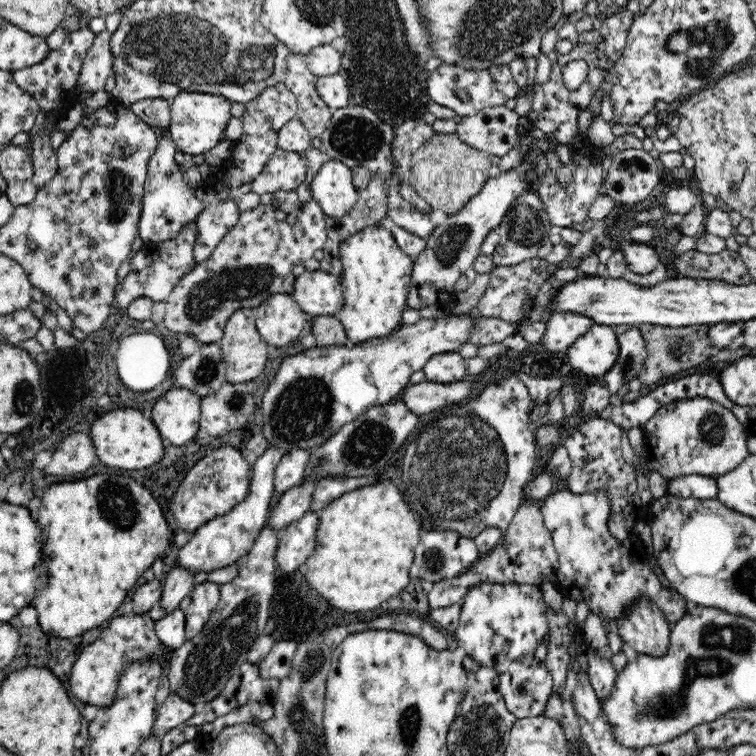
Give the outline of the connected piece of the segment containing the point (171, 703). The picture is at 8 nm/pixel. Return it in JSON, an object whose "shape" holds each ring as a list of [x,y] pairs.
{"shape":[[[171,692],[158,706],[152,732],[156,736],[162,737],[172,728],[180,727],[193,718],[196,714],[194,709],[194,704]]]}

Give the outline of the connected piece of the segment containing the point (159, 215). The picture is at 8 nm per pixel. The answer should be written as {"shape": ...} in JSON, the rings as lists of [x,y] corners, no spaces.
{"shape":[[[166,129],[165,135],[159,138],[156,152],[150,157],[147,166],[142,194],[142,212],[140,212],[137,227],[137,236],[142,239],[142,242],[162,242],[162,240],[175,238],[181,230],[182,224],[192,225],[198,218],[200,210],[204,208],[200,199],[194,196],[194,189],[184,182],[183,170],[174,161],[176,152],[176,143],[172,141],[172,137]]]}

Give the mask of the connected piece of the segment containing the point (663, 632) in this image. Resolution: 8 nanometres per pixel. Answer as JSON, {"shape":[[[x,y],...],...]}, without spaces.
{"shape":[[[647,596],[636,598],[628,610],[614,620],[622,642],[633,648],[638,655],[651,657],[664,656],[669,647],[671,624],[668,624],[666,617],[660,607]]]}

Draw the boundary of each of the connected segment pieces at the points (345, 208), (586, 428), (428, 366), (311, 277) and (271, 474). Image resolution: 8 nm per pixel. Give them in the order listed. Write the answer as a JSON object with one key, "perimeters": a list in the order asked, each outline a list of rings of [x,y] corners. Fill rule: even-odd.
{"perimeters":[[[[328,160],[313,176],[312,195],[327,216],[342,218],[359,199],[351,168],[338,160]]],[[[599,417],[581,423],[565,443],[565,450],[571,459],[571,470],[567,488],[572,493],[606,492],[610,503],[608,531],[619,541],[633,540],[633,529],[638,521],[636,506],[640,506],[637,473],[633,466],[624,460],[621,450],[623,431],[608,420]]],[[[460,353],[435,354],[424,365],[424,372],[428,382],[448,384],[460,382],[469,377],[466,370],[467,359]]],[[[320,269],[295,277],[291,296],[308,317],[334,315],[345,300],[338,277]]],[[[269,448],[259,458],[256,458],[255,462],[250,463],[251,484],[248,495],[230,512],[204,522],[200,528],[191,533],[189,541],[179,548],[177,553],[180,567],[194,570],[196,573],[200,571],[208,573],[236,563],[238,558],[248,554],[260,531],[269,520],[272,510],[270,504],[272,504],[272,498],[276,492],[276,487],[274,487],[275,470],[283,456],[284,453]]]]}

